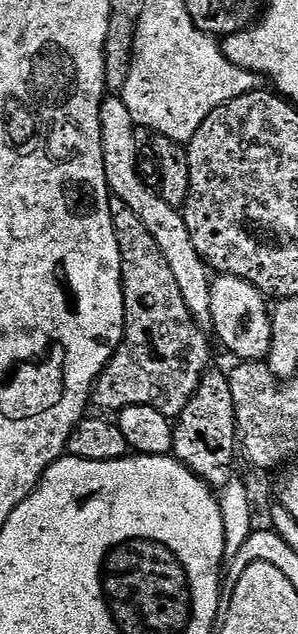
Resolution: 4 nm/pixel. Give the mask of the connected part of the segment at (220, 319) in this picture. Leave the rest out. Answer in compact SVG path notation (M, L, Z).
M219 274L211 282L213 334L238 358L238 361L262 361L272 345L273 321L267 296L240 277Z

